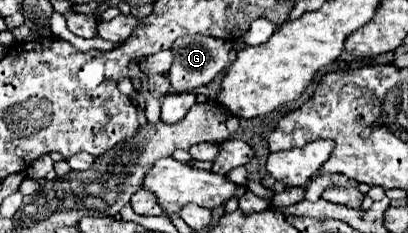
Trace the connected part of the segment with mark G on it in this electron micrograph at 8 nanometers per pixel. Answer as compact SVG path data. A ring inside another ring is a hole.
M202 35L180 37L172 45L174 65L168 73L170 89L174 93L184 93L184 91L192 91L196 87L202 87L202 85L210 83L230 63L230 47L232 47L230 41L222 41L222 39L210 39L210 37L202 37Z

